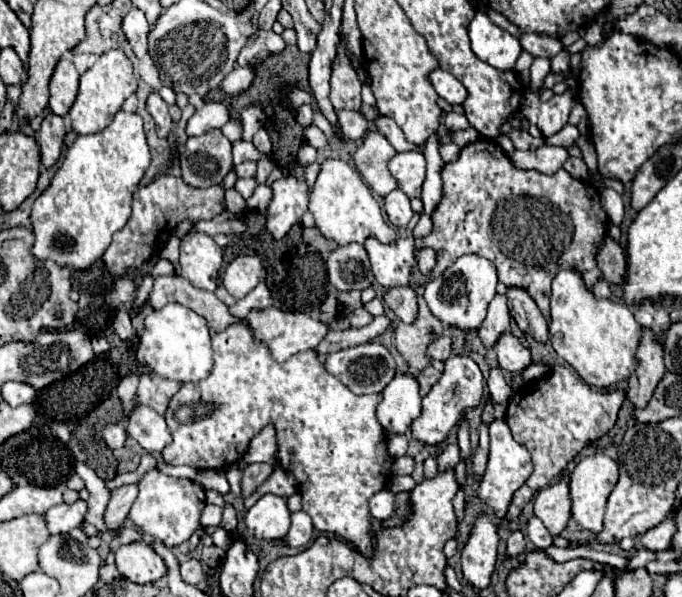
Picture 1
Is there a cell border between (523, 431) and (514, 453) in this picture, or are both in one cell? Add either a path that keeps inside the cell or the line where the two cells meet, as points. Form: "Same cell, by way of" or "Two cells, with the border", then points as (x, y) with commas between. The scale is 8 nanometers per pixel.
Two cells, with the border (503, 519), (516, 490), (526, 482), (533, 470), (530, 453), (524, 446), (514, 440), (509, 424), (505, 419)

